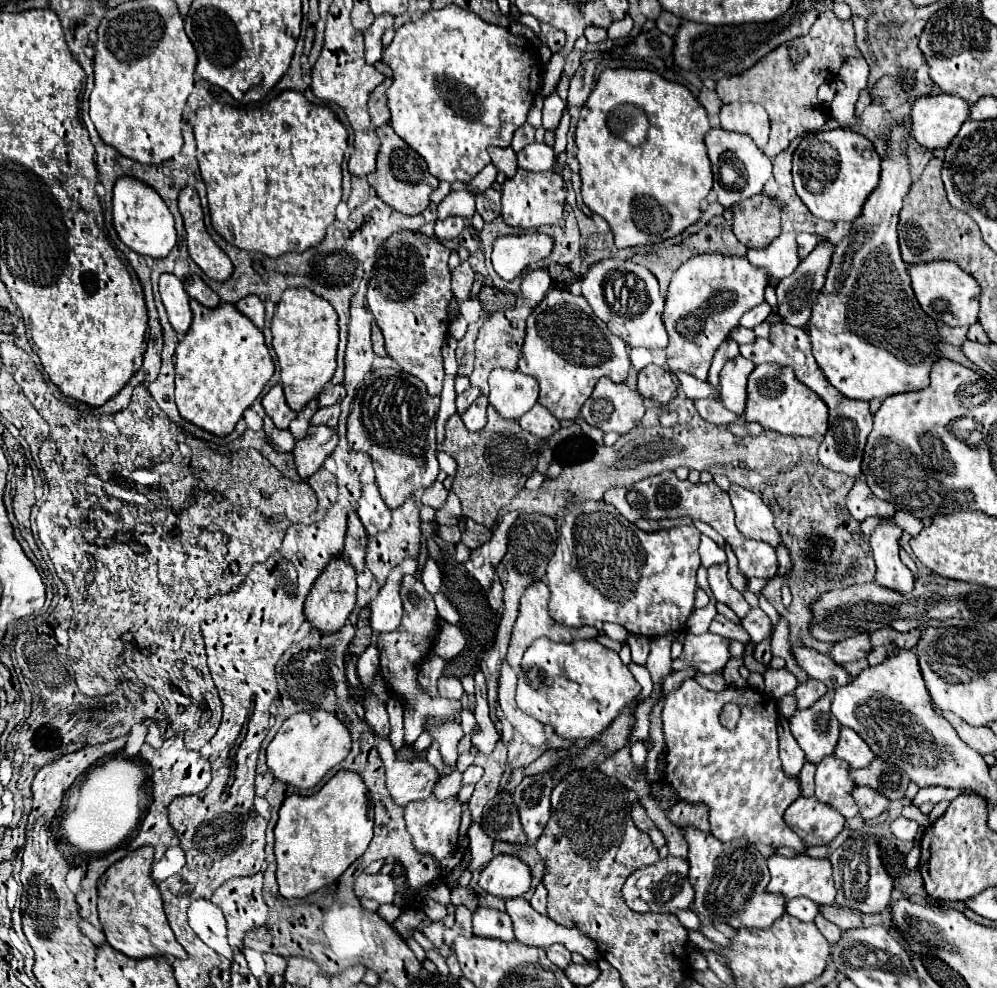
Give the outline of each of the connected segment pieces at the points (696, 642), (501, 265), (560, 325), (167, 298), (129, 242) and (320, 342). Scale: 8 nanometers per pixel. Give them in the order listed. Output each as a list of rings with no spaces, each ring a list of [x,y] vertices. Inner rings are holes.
[[[688,633],[684,641],[684,651],[678,659],[672,661],[672,667],[674,671],[696,669],[700,673],[720,673],[728,659],[728,641],[720,635]]]
[[[542,233],[526,235],[506,235],[496,239],[492,251],[494,271],[504,281],[514,281],[514,277],[532,263],[546,259],[552,251],[552,239]]]
[[[552,287],[532,309],[526,321],[526,337],[518,369],[538,379],[538,403],[544,405],[556,419],[576,419],[598,379],[606,375],[616,383],[624,383],[632,363],[628,359],[628,345],[624,345],[608,331],[608,327],[604,327],[604,323],[600,323],[600,319],[596,319],[592,307],[582,295]]]
[[[162,275],[160,277],[160,295],[162,303],[166,307],[170,325],[174,327],[178,339],[186,335],[192,323],[192,311],[190,311],[190,297],[182,287],[182,281],[176,275]]]
[[[120,177],[116,181],[114,197],[112,197],[112,221],[120,241],[128,249],[140,255],[150,255],[154,259],[166,257],[170,249],[176,245],[176,229],[174,229],[174,219],[170,209],[166,207],[164,199],[160,199],[160,195],[152,191],[152,187],[140,183],[138,179]]]
[[[306,287],[284,291],[274,321],[272,321],[272,345],[282,369],[282,387],[286,403],[292,411],[302,411],[304,405],[314,399],[336,371],[336,347],[338,347],[338,315],[334,307],[308,291]]]

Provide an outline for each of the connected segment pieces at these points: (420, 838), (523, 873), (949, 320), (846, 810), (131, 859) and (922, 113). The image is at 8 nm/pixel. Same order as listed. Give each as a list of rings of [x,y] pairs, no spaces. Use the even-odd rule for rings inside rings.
[[[430,795],[428,799],[408,803],[404,807],[404,819],[406,819],[406,829],[412,835],[412,841],[414,841],[416,851],[434,857],[438,863],[444,857],[448,857],[450,853],[454,853],[456,843],[458,843],[460,815],[462,815],[462,805],[458,803],[456,797],[438,799],[436,795]]]
[[[496,855],[480,873],[482,891],[508,899],[522,897],[530,887],[530,869],[512,855]]]
[[[930,261],[930,263],[918,263],[908,269],[908,275],[912,279],[914,295],[920,303],[920,307],[936,321],[942,321],[950,327],[958,325],[972,325],[978,321],[978,305],[980,305],[980,287],[976,279],[960,269],[956,263],[950,261]]]
[[[834,755],[824,757],[816,769],[816,799],[836,807],[846,819],[858,815],[856,801],[852,799],[856,783],[850,777],[850,765]]]
[[[140,847],[116,861],[98,881],[98,913],[104,935],[108,943],[122,951],[128,957],[144,959],[144,957],[174,957],[186,959],[184,947],[176,941],[164,913],[162,895],[158,891],[156,881],[152,879],[152,861],[154,849]]]
[[[938,93],[912,103],[912,137],[930,151],[946,149],[968,119],[970,105],[954,95]]]

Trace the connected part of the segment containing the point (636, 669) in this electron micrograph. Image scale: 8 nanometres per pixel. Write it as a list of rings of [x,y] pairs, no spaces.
[[[633,662],[628,665],[628,668],[642,687],[642,691],[640,692],[640,695],[637,699],[637,701],[640,701],[640,703],[642,703],[644,699],[650,697],[653,691],[653,682],[650,673],[645,666],[637,665]]]

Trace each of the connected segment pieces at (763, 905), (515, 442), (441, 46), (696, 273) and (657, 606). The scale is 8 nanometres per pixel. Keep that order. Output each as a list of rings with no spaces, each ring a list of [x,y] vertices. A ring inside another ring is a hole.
[[[694,827],[682,829],[688,841],[688,863],[690,863],[690,883],[696,891],[694,907],[706,919],[726,923],[734,929],[756,927],[768,929],[786,911],[786,901],[782,895],[766,893],[770,881],[766,859],[760,855],[756,845],[746,839],[734,839],[732,843],[720,843],[712,833],[704,833]]]
[[[494,413],[494,419],[488,419],[488,425],[476,433],[468,431],[458,415],[452,415],[446,421],[446,437],[440,443],[440,449],[458,461],[458,471],[454,475],[452,491],[458,495],[462,503],[462,515],[474,519],[480,525],[492,527],[498,519],[500,509],[516,497],[516,493],[524,487],[528,475],[534,471],[536,457],[538,453],[542,453],[540,441],[544,439],[526,433],[516,419],[504,419],[498,413]],[[510,431],[514,435],[510,435]]]
[[[448,5],[448,7],[440,9],[440,11],[428,11],[424,17],[420,17],[416,21],[410,21],[410,23],[404,23],[396,31],[396,35],[394,35],[392,43],[388,45],[388,49],[384,49],[382,61],[388,63],[392,67],[392,71],[394,71],[394,83],[388,89],[388,107],[392,111],[390,125],[396,129],[396,133],[414,151],[418,151],[428,161],[430,173],[438,181],[446,181],[446,183],[464,181],[464,183],[470,183],[488,165],[488,151],[486,151],[488,145],[500,145],[500,147],[510,145],[512,137],[514,137],[514,131],[526,123],[526,113],[528,113],[528,109],[530,109],[530,105],[534,101],[534,91],[528,91],[530,89],[530,73],[534,69],[538,69],[538,59],[536,59],[534,51],[528,49],[522,41],[518,41],[518,37],[514,37],[508,29],[496,27],[492,23],[484,23],[484,19],[480,19],[476,13],[464,11],[462,7],[456,7],[456,5]]]
[[[704,253],[688,259],[672,277],[662,315],[664,327],[670,335],[666,347],[670,371],[686,371],[704,381],[714,351],[724,339],[728,339],[740,317],[764,301],[768,277],[766,269],[750,265],[746,257]]]
[[[582,501],[582,503],[572,503],[568,507],[564,507],[556,519],[558,527],[558,545],[556,551],[548,563],[548,587],[550,587],[550,613],[554,617],[556,623],[566,625],[566,627],[582,627],[582,625],[600,625],[600,623],[618,623],[624,629],[628,629],[628,633],[632,635],[646,635],[646,637],[662,637],[668,633],[682,633],[686,629],[686,621],[690,617],[690,613],[694,611],[694,591],[696,591],[696,571],[700,567],[700,557],[698,557],[698,543],[700,543],[700,531],[692,525],[692,527],[672,527],[668,531],[656,531],[656,533],[646,533],[640,531],[636,525],[632,525],[630,521],[626,521],[612,505],[600,501]]]

